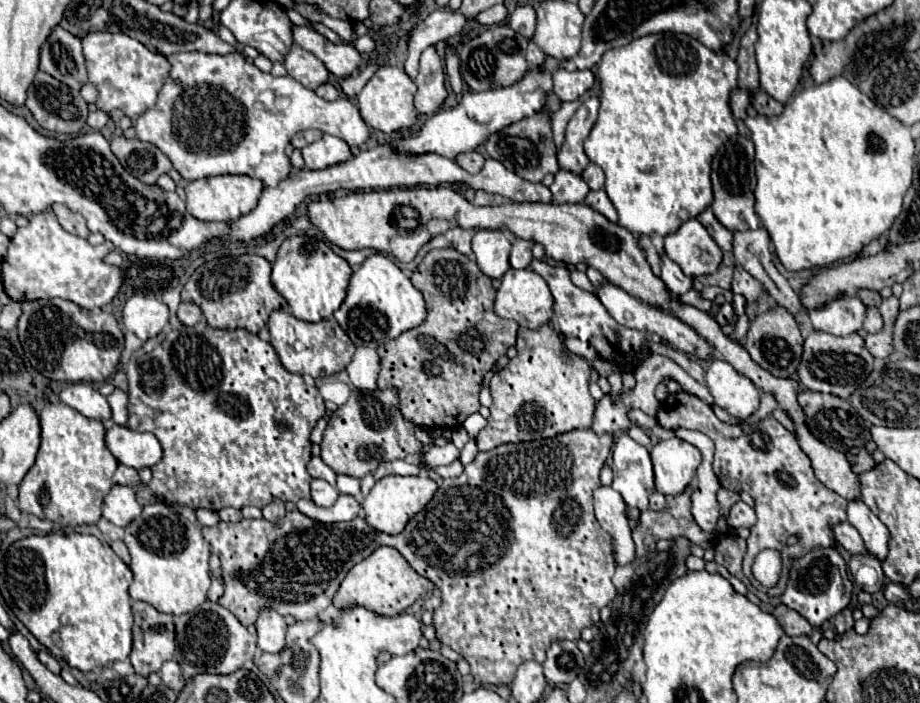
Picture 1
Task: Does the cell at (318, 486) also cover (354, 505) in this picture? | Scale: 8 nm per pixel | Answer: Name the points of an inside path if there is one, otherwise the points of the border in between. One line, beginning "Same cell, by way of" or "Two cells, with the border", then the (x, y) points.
Two cells, with the border (311, 499), (318, 506), (330, 507), (335, 504), (341, 493)

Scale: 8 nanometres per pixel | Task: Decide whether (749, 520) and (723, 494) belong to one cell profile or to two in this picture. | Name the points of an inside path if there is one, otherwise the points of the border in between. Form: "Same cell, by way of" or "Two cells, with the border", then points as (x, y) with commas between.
Two cells, with the border (722, 516), (726, 515), (729, 512), (729, 509), (736, 502), (739, 502), (741, 500)

